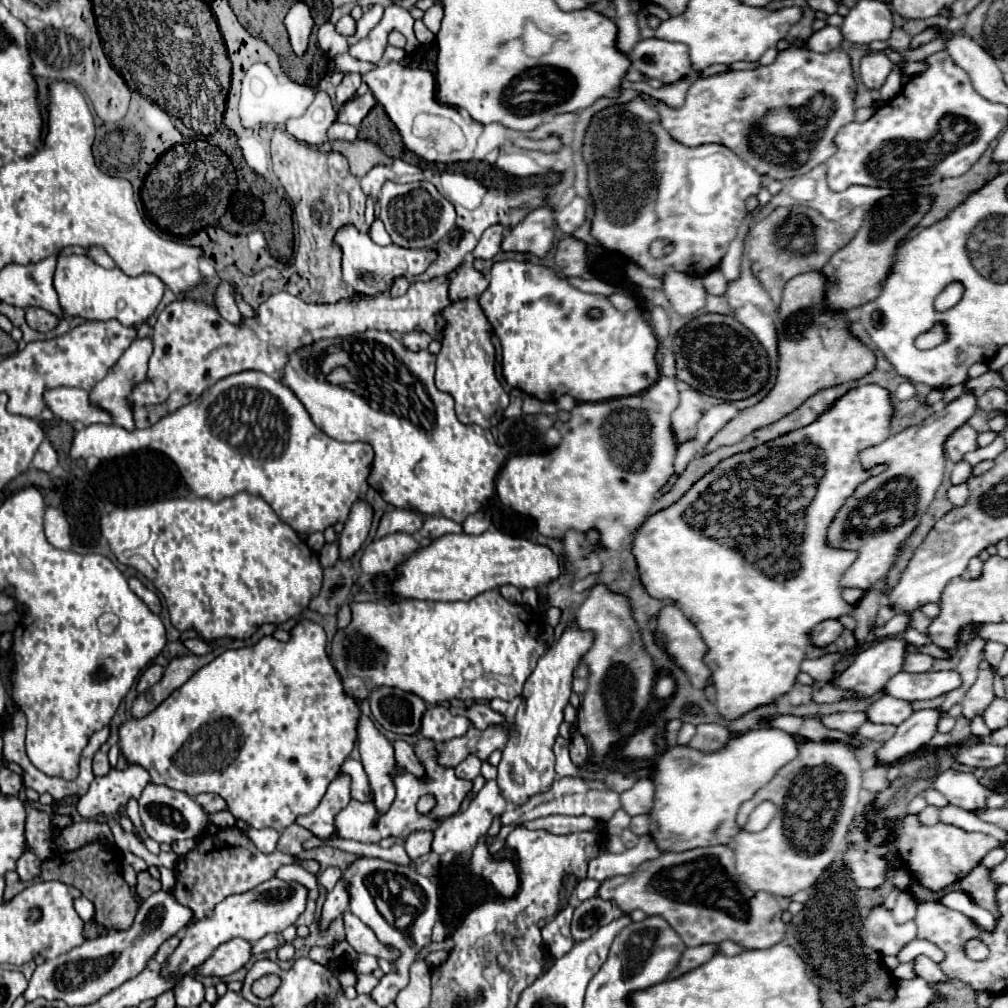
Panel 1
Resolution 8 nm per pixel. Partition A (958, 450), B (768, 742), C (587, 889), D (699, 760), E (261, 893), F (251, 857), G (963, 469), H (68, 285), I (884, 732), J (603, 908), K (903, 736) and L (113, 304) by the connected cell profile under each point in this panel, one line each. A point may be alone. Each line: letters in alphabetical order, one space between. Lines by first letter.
A
B D
C
E
F
G
H L
I
J
K

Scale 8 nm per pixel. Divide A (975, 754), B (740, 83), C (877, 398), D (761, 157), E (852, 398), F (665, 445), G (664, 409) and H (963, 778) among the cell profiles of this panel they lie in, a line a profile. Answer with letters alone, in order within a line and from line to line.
A
B D
C E
F G
H

